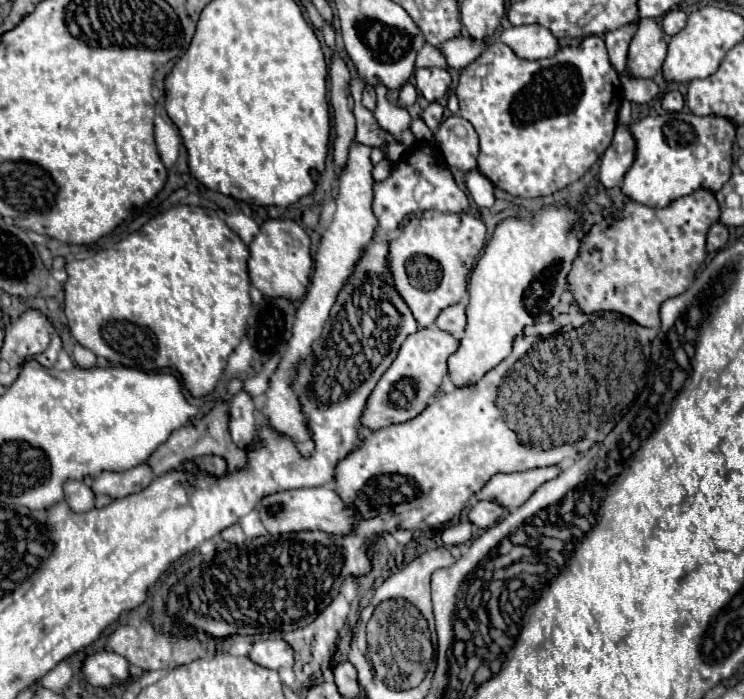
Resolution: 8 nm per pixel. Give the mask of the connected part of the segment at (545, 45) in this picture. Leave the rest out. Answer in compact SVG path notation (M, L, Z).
M540 24L530 26L512 26L500 34L502 42L514 50L518 58L540 60L550 58L558 50L558 40L552 32Z

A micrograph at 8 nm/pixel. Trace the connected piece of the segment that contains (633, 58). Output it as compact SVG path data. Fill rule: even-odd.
M640 20L628 48L626 72L632 78L654 78L666 58L666 38L656 20Z

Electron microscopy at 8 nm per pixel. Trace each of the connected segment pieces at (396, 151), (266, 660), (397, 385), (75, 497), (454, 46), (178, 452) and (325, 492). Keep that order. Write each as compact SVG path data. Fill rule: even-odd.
M390 142L384 150L386 150L386 158L390 162L398 162L406 154L406 146L404 144L396 144L396 142Z
M260 640L260 642L254 642L248 656L256 664L260 664L264 668L272 668L272 670L292 668L292 664L294 664L294 650L284 640Z
M420 328L416 334L410 334L400 348L400 354L392 362L392 366L384 372L380 382L376 384L374 392L368 398L366 410L362 414L362 426L368 430L380 430L392 424L408 422L416 418L426 406L428 400L440 388L444 376L448 374L448 356L458 350L458 340L438 328Z
M68 480L64 484L64 494L66 494L66 502L74 512L88 512L94 508L94 492L90 486L86 486L84 482L76 482L76 480Z
M460 36L460 38L452 38L442 46L442 52L448 60L448 68L454 70L462 70L468 64L472 64L484 50L488 48L486 40L476 40L470 36Z
M220 402L202 420L198 420L196 424L188 424L188 426L184 426L180 430L174 430L170 434L170 438L162 446L158 446L156 452L148 458L148 464L152 466L154 474L156 476L164 476L166 472L178 468L182 464L182 460L204 456L204 454L222 456L226 460L226 464L228 464L228 470L226 472L236 472L236 470L246 468L246 464L248 464L246 450L238 448L230 440L230 432L228 432L228 408L230 408L228 402Z
M335 480L332 484L324 484L318 488L286 490L286 492L278 492L278 494L264 498L260 518L270 534L322 530L326 534L344 536L344 534L350 534L354 528L354 510L350 506L346 506L342 502L342 498L336 494Z

